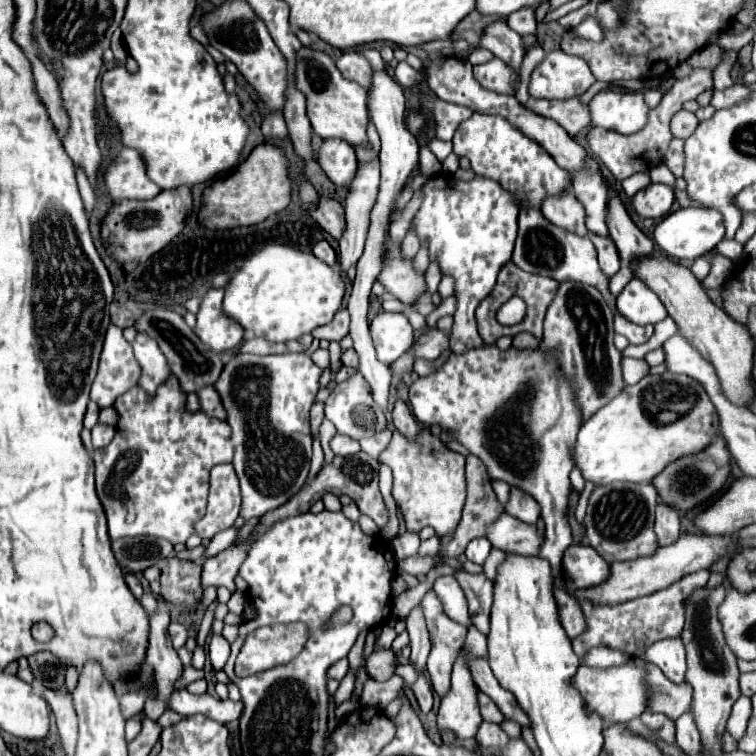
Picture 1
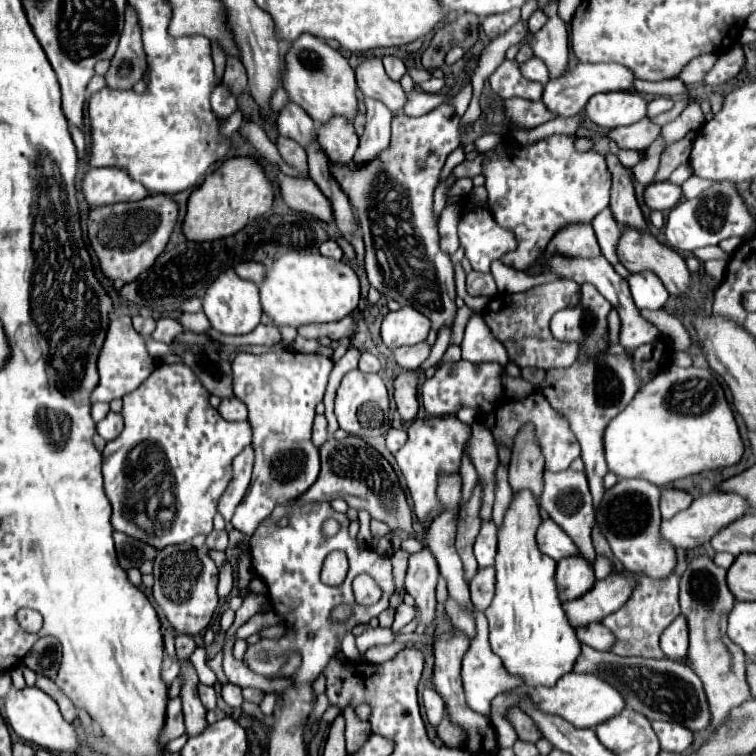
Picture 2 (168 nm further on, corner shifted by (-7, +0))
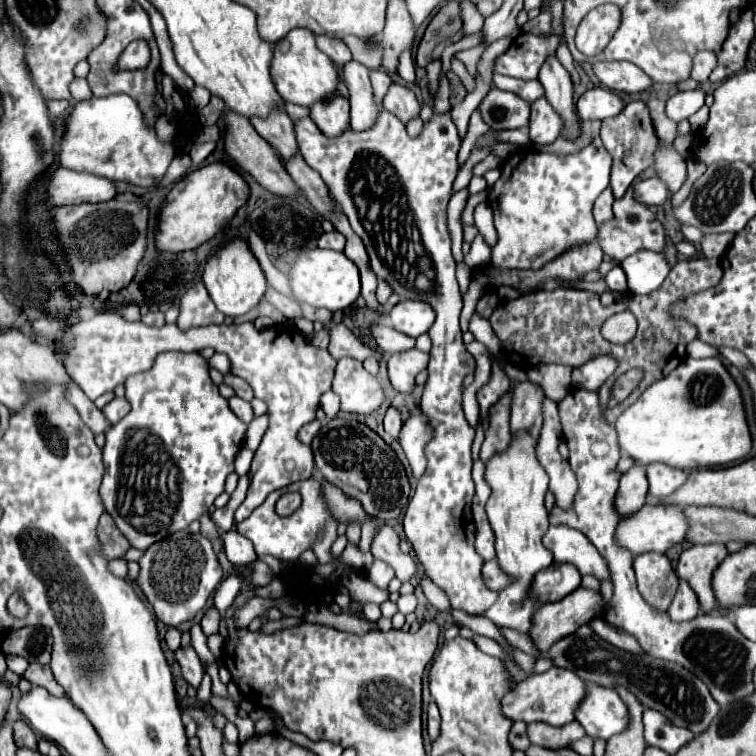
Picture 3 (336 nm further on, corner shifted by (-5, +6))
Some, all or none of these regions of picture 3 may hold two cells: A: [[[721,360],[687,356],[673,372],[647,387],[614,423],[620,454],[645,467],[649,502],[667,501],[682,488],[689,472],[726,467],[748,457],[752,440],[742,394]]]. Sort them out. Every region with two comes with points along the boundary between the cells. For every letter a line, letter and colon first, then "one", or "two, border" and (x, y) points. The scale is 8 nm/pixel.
A: two, border (645, 467), (649, 463), (659, 462), (679, 467), (688, 472)

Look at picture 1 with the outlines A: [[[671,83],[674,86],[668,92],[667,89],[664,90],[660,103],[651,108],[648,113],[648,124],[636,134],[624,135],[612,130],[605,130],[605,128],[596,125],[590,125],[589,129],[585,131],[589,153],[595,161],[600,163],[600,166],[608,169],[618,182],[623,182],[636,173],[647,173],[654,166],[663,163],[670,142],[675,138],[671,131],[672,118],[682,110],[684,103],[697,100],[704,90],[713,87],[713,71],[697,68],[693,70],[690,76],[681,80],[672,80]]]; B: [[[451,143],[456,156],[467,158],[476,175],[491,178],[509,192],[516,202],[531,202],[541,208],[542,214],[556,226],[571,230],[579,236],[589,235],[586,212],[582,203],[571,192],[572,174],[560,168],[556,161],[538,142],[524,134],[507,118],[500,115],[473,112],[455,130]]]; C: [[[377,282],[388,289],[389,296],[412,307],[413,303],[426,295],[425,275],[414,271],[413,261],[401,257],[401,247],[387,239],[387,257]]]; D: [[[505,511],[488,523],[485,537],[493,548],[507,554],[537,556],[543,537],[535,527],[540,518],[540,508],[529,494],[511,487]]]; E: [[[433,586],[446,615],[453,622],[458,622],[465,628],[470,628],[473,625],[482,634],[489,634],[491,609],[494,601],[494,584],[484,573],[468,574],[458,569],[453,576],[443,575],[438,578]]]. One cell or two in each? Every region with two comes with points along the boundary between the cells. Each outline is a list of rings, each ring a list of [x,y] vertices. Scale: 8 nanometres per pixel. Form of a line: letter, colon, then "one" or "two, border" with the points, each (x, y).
A: one
B: two, border (570, 189), (566, 188), (560, 192), (548, 194), (541, 201), (539, 207)
C: one
D: two, border (505, 511), (520, 519), (534, 528)
E: two, border (454, 575), (453, 577), (464, 594), (471, 624)

